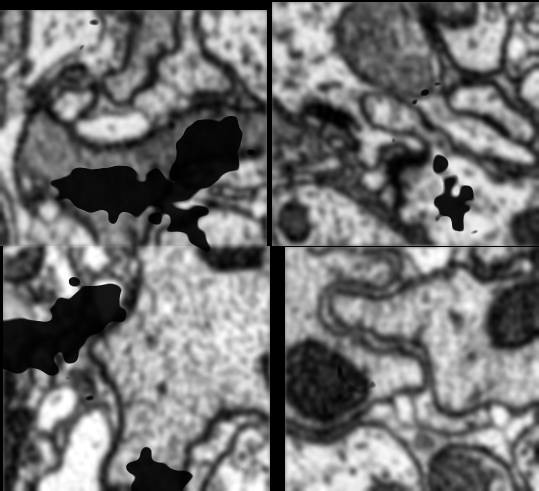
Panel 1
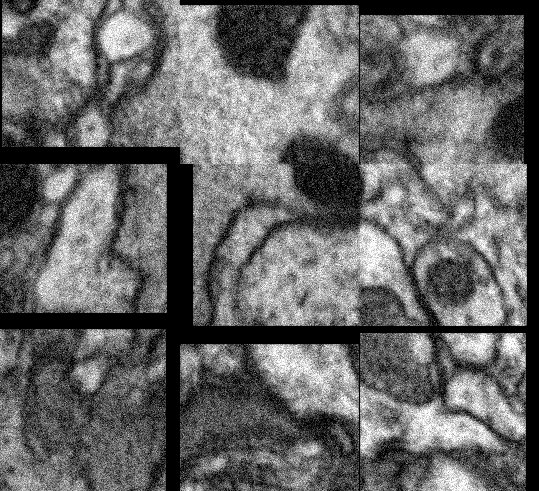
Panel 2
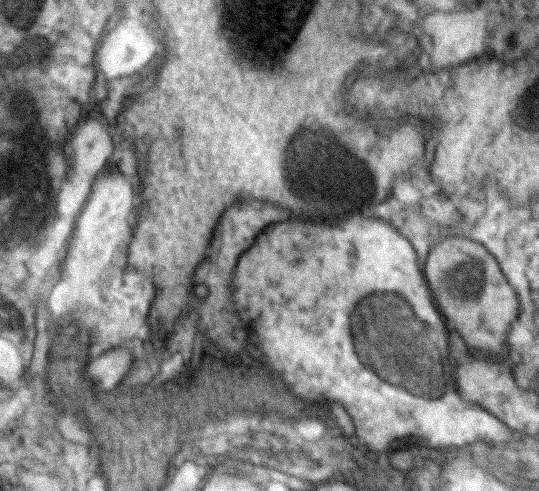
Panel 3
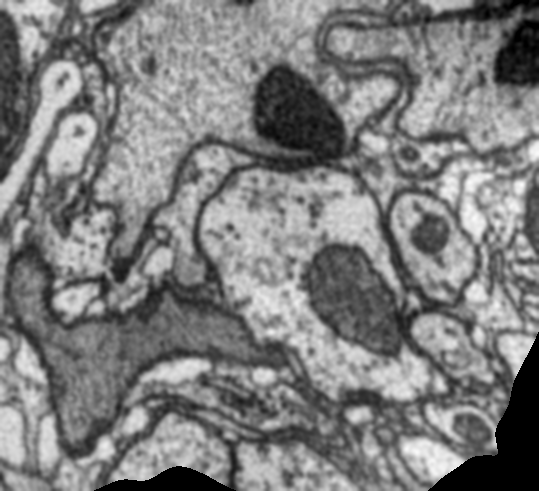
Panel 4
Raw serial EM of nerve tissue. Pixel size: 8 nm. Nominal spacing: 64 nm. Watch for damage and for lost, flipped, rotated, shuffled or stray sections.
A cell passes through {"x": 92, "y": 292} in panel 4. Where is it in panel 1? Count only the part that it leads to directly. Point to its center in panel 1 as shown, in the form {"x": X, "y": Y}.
{"x": 72, "y": 104}

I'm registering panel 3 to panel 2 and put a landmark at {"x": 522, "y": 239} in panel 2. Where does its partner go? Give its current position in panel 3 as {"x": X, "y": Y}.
{"x": 534, "y": 241}

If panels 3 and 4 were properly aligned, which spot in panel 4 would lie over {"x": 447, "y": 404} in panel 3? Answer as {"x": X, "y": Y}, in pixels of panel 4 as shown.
{"x": 401, "y": 361}

